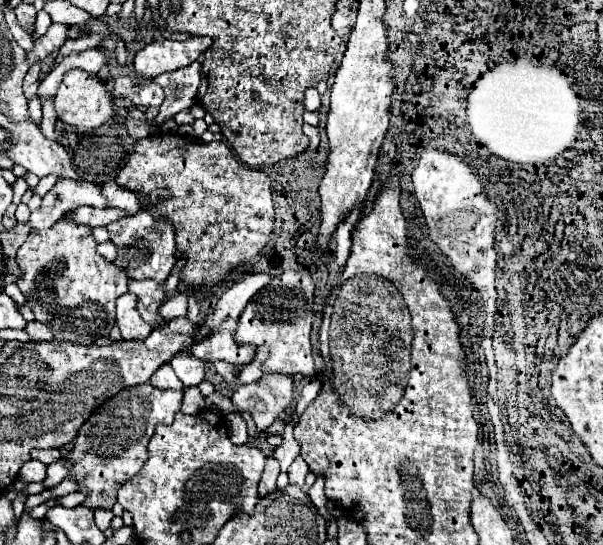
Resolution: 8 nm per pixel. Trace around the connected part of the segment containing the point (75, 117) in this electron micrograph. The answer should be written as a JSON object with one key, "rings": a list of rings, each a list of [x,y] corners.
{"rings":[[[70,70],[64,76],[64,80],[58,88],[58,94],[54,98],[54,108],[56,108],[56,114],[60,116],[60,120],[64,120],[66,124],[72,124],[76,128],[82,128],[82,130],[98,128],[108,118],[114,116],[112,94],[106,90],[104,80],[100,80],[96,74],[88,74],[84,70]]]}

